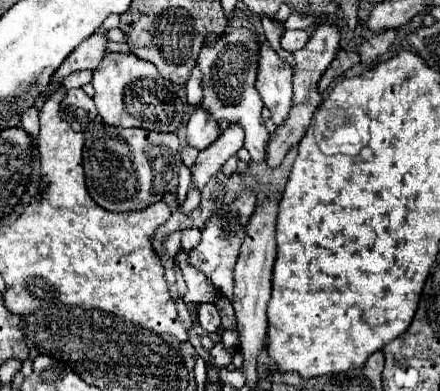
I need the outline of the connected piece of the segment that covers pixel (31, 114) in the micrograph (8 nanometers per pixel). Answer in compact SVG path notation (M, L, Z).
M34 106L22 114L22 128L32 136L38 134L38 110Z

